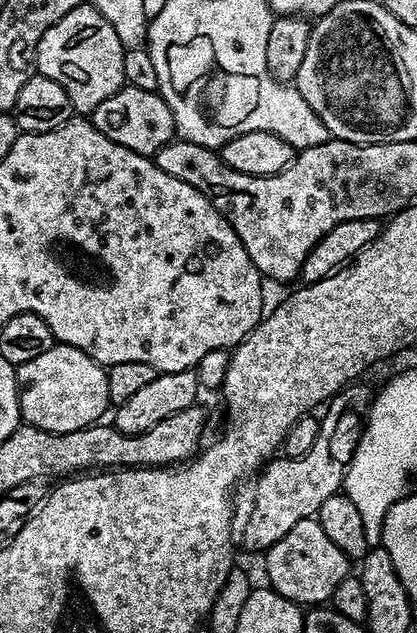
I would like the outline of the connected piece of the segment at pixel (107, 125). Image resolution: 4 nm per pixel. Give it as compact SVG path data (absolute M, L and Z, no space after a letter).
M129 84L110 95L110 99L98 103L90 114L90 120L94 128L106 135L106 139L114 139L114 143L144 157L155 158L157 151L177 136L172 109L159 92L142 91Z

